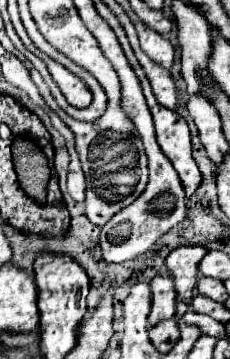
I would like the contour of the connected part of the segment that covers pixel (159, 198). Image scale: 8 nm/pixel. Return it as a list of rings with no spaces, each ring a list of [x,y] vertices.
[[[137,122],[141,126],[141,140],[145,144],[145,152],[149,158],[149,184],[145,192],[125,210],[119,210],[103,228],[101,228],[101,238],[99,246],[103,252],[103,260],[109,262],[125,262],[131,260],[143,252],[147,252],[163,234],[167,234],[173,226],[183,222],[185,218],[185,192],[183,184],[171,166],[169,158],[161,152],[155,134],[149,134],[149,122]]]

